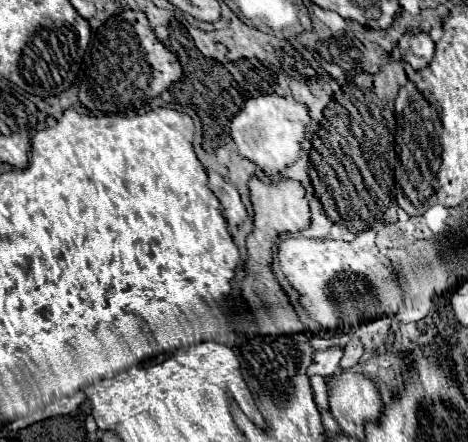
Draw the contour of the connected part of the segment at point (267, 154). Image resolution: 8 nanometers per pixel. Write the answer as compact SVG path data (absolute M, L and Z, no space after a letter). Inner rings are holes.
M259 95L249 99L231 121L231 137L243 157L253 161L267 177L273 177L297 161L307 135L307 123L309 107L305 103L299 103L293 97Z

